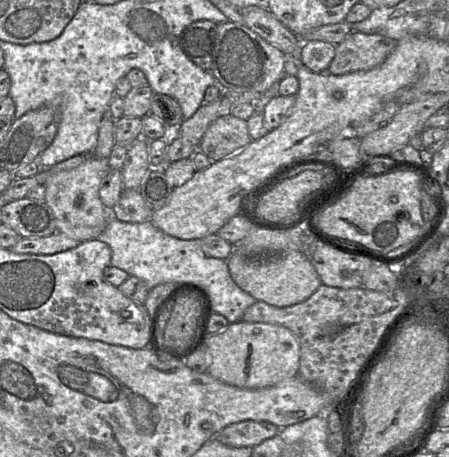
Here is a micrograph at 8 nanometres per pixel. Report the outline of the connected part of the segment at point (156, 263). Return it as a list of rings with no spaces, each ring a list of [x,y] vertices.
[[[110,218],[105,230],[97,239],[110,247],[111,266],[143,280],[149,289],[163,283],[182,281],[201,285],[210,296],[213,313],[224,316],[229,323],[240,321],[246,309],[257,301],[233,281],[227,260],[213,258],[204,253],[201,240],[172,237],[151,222],[126,223],[116,218]]]

